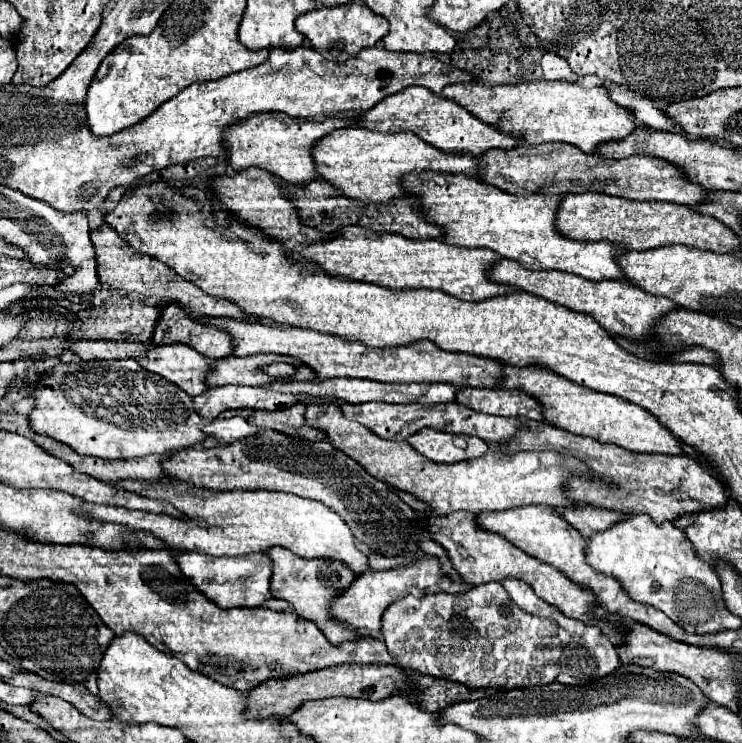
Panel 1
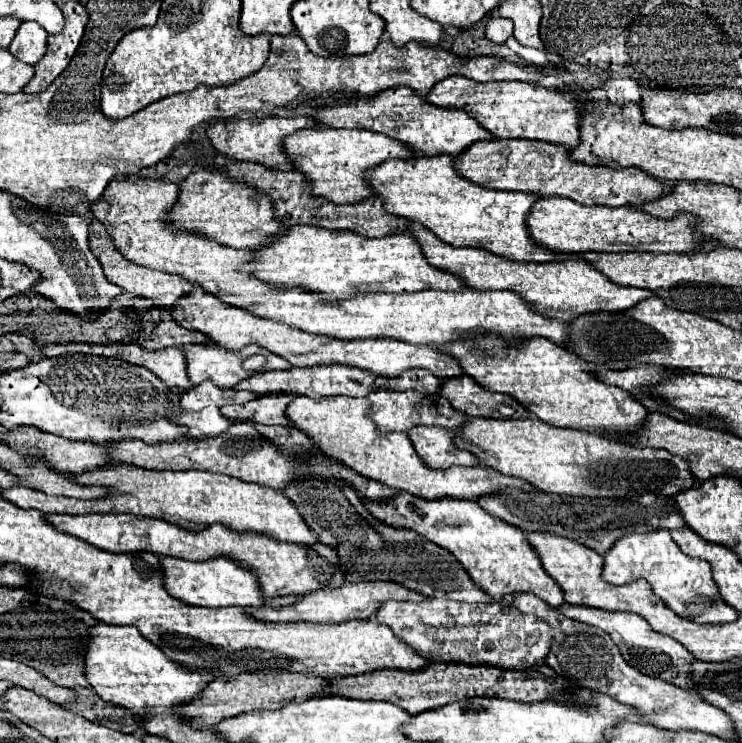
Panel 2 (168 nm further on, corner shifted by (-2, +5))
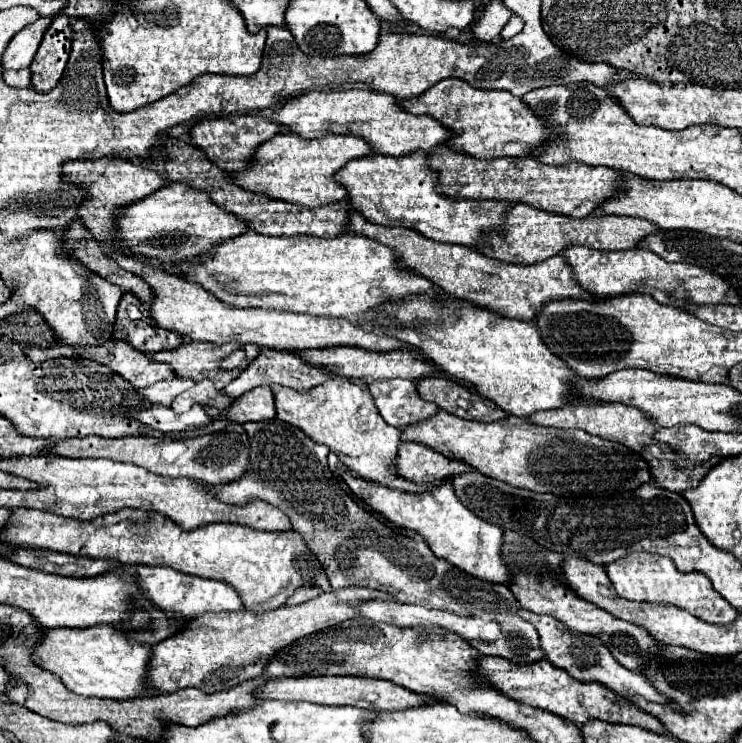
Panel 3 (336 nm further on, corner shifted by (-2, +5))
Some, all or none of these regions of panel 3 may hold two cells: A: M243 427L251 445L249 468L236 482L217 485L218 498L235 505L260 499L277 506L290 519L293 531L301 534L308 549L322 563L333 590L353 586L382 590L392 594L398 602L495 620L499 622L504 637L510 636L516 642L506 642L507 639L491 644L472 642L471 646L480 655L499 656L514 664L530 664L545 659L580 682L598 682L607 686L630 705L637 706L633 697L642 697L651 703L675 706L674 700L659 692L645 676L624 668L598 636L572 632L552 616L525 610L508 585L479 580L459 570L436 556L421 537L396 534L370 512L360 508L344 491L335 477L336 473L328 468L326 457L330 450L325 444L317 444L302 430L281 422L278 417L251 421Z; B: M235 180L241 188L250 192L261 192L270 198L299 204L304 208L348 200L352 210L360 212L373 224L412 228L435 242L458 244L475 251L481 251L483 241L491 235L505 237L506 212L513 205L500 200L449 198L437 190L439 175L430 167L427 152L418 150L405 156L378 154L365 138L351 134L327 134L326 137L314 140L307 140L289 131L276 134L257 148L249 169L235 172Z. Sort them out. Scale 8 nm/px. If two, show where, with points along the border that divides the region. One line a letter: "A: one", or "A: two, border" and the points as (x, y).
A: two, border (520, 606), (517, 612), (535, 627), (538, 634), (539, 648), (545, 658)
B: two, border (373, 152), (348, 161), (336, 173), (334, 177), (345, 189), (348, 199)

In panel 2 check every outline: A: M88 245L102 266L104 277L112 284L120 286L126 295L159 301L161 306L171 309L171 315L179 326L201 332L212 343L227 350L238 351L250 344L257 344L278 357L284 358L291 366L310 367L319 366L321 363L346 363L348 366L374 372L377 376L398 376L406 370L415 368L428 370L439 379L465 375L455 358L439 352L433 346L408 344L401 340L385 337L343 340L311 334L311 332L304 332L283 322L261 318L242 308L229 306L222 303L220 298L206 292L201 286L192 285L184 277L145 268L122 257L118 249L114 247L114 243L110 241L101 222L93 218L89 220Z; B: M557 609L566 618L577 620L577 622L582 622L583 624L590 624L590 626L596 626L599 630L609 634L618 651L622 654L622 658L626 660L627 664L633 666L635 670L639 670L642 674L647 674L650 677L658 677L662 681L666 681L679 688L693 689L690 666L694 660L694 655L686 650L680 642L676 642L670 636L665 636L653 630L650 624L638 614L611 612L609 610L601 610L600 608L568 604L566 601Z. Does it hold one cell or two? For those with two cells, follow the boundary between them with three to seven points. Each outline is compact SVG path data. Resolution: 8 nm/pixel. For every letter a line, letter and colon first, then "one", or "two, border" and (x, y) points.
A: two, border (193, 285), (181, 296), (170, 308)
B: one

